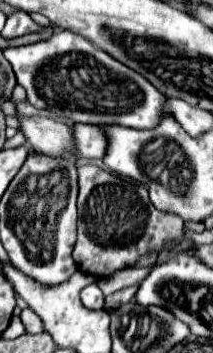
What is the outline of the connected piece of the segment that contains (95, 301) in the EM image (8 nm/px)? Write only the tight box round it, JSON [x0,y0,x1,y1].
[81,285,105,311]

